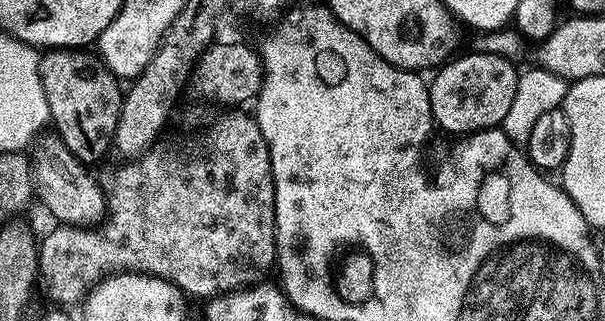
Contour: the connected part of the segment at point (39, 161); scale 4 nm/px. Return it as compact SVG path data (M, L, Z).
M59 136L41 137L40 147L34 155L34 194L41 204L56 217L57 223L65 226L92 228L103 223L106 218L106 194L100 191L100 186L88 175L89 167L78 161L64 147Z

